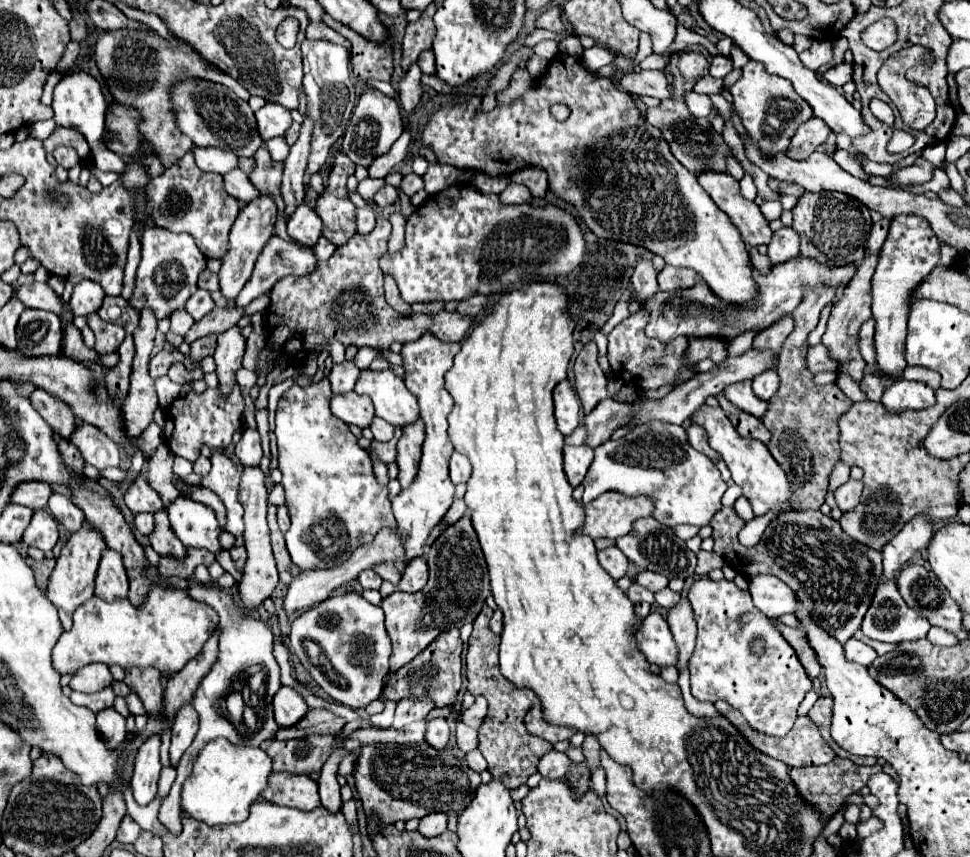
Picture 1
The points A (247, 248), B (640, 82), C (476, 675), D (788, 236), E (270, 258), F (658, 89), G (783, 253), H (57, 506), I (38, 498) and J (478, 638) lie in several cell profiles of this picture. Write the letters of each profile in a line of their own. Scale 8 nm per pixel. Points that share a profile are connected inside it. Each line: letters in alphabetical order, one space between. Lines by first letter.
A
B F
C J
D G
E
H
I

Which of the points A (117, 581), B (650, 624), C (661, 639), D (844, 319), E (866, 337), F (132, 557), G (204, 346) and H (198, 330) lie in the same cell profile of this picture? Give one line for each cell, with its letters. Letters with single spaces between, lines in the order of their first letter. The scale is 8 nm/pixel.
A
B C
D
E
F
G
H

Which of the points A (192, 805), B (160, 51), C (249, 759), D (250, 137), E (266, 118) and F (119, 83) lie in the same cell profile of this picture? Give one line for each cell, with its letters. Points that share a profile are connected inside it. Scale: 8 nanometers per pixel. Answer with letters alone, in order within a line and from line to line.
A C
B F
D
E

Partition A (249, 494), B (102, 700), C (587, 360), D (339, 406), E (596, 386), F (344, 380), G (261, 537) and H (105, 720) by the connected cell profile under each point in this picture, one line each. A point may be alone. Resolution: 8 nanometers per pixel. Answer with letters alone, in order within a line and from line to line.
A G
B
C E
D
F
H

